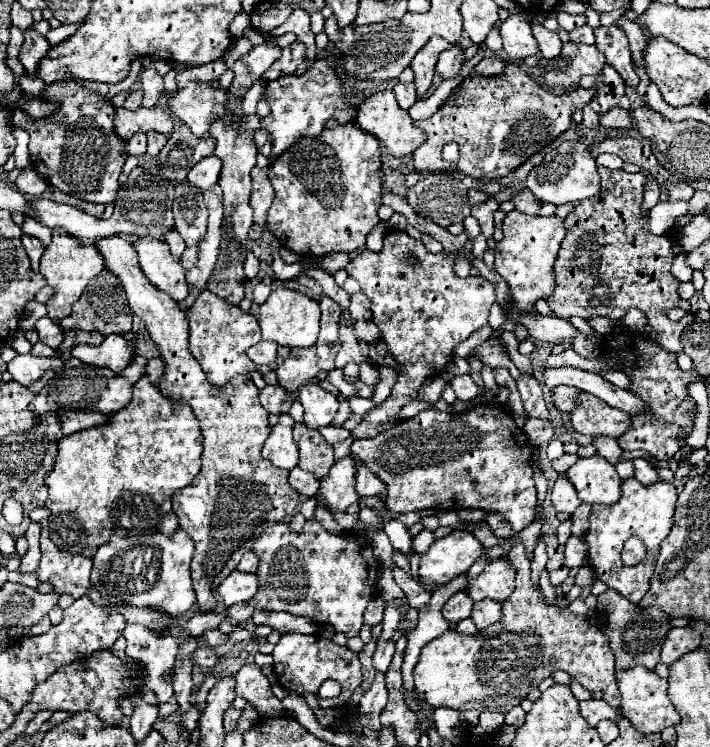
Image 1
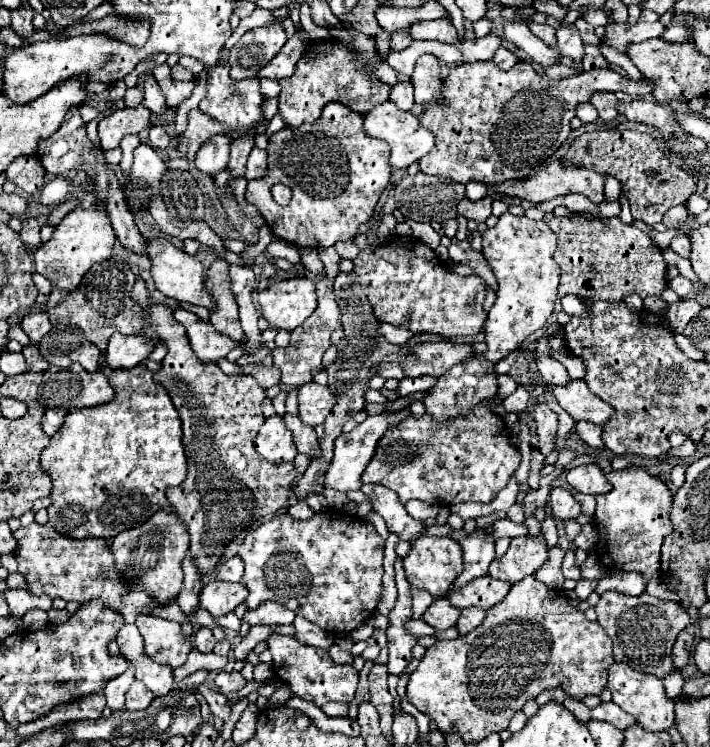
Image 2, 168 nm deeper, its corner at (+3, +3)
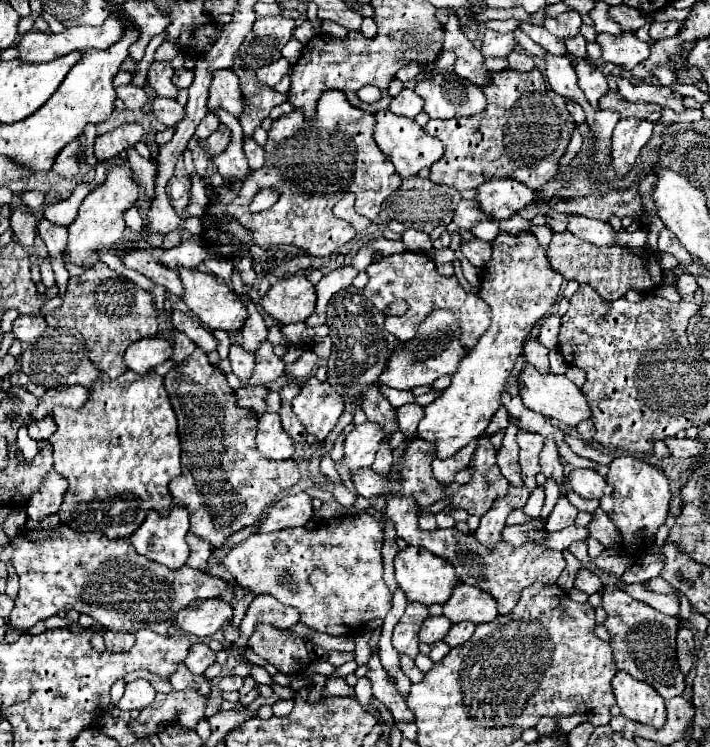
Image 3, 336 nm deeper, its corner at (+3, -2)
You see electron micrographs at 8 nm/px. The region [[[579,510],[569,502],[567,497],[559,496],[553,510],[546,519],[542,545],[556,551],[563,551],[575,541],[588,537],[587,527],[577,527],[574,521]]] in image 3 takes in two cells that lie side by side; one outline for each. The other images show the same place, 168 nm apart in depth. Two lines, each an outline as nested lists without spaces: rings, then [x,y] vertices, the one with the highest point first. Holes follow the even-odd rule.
[[[559,496],[557,502],[553,506],[553,510],[546,519],[544,530],[546,531],[561,531],[565,527],[574,525],[574,521],[579,513],[579,510],[569,502],[567,497]]]
[[[574,524],[570,527],[565,527],[565,529],[561,529],[561,531],[544,530],[544,539],[541,540],[541,543],[549,549],[563,551],[568,549],[575,541],[580,541],[580,539],[586,539],[587,537],[587,527],[577,527]]]

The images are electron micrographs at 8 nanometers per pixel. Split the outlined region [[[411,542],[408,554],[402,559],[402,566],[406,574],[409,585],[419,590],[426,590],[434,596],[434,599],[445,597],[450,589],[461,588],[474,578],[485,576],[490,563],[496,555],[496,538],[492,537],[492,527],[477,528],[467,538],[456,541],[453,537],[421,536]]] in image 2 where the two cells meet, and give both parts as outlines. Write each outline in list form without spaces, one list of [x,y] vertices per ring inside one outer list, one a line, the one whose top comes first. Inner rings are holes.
[[[492,527],[477,528],[467,538],[459,539],[462,548],[463,571],[455,579],[452,589],[461,588],[474,578],[485,576],[496,555],[496,538],[492,537]]]
[[[421,536],[411,542],[408,554],[402,559],[402,566],[409,585],[426,590],[434,599],[445,597],[452,589],[455,579],[463,571],[462,548],[453,537]]]

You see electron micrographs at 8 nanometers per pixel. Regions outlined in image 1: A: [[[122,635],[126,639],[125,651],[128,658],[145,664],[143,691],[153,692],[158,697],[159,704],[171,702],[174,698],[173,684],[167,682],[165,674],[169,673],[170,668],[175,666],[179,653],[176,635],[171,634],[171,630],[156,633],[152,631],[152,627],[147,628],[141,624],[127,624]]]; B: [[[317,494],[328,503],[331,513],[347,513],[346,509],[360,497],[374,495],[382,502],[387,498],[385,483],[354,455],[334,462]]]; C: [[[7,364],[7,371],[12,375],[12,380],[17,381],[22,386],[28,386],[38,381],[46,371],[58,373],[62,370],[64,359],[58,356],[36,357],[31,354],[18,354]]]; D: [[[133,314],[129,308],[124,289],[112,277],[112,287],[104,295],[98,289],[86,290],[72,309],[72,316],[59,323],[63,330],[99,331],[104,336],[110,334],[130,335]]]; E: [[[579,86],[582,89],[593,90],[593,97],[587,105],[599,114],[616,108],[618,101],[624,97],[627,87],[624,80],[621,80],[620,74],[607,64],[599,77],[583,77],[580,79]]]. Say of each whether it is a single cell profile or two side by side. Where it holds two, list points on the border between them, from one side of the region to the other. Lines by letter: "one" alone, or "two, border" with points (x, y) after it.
A: one
B: two, border (350, 455), (354, 460), (354, 488), (360, 496)
C: one
D: one
E: one

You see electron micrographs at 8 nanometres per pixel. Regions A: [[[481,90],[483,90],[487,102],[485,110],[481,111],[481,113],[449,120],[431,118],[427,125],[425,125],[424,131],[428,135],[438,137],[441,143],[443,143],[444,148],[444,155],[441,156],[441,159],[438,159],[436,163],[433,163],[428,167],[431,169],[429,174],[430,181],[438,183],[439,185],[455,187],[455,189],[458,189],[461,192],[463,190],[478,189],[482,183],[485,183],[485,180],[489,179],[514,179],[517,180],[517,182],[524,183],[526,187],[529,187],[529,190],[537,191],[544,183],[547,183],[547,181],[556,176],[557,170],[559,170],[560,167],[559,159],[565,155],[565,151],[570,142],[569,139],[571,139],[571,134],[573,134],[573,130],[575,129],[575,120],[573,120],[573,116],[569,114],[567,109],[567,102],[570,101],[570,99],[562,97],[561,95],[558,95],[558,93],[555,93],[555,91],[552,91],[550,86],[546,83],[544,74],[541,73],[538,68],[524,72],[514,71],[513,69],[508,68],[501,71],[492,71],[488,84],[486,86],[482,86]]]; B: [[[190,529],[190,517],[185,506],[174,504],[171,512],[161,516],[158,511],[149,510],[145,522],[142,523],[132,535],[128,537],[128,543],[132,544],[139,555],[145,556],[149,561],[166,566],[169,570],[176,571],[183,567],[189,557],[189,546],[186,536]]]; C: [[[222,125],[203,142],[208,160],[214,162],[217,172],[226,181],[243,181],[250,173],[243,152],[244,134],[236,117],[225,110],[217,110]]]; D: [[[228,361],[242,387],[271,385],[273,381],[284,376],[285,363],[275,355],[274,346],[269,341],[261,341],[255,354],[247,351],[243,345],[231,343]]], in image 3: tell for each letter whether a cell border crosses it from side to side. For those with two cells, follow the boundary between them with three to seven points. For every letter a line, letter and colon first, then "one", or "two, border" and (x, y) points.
A: one
B: one
C: two, border (222, 124), (230, 132), (230, 140), (226, 149), (214, 161)
D: two, border (254, 354), (252, 373), (247, 380), (249, 386)

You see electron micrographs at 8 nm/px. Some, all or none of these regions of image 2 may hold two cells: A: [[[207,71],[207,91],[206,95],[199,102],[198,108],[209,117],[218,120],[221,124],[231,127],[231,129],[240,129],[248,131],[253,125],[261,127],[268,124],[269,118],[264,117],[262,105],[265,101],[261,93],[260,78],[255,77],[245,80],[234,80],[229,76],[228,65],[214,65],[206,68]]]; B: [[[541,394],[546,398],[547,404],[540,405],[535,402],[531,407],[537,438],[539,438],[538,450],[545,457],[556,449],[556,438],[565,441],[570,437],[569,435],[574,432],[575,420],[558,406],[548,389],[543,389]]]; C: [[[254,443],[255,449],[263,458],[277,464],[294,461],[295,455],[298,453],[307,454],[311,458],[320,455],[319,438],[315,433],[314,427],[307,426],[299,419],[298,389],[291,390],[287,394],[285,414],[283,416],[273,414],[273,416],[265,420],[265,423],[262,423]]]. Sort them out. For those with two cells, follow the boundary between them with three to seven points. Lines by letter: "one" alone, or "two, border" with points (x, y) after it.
A: one
B: two, border (546, 404), (557, 417), (556, 437)
C: two, border (283, 416), (284, 425), (292, 435), (292, 442), (298, 452)

